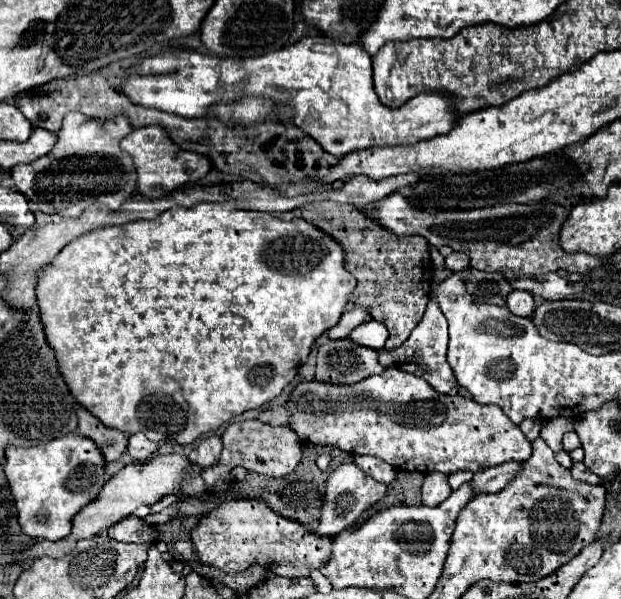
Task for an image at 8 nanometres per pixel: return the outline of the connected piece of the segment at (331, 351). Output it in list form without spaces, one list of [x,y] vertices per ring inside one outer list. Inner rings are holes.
[[[350,338],[326,340],[318,346],[316,380],[324,384],[356,384],[368,376],[382,374],[386,366],[378,362],[374,348],[364,348]]]

